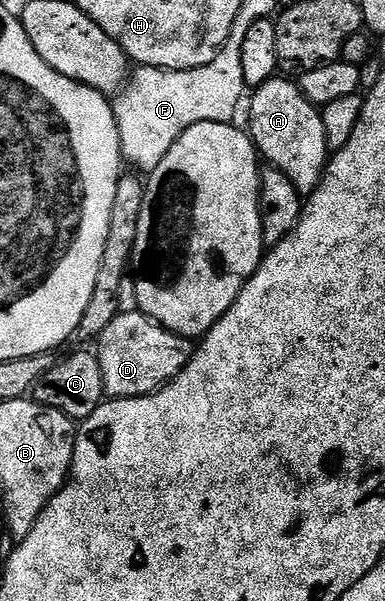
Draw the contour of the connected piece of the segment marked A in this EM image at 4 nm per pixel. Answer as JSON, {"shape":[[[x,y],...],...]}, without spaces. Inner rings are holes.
{"shape":[[[272,78],[255,88],[249,104],[247,131],[257,145],[260,159],[270,168],[277,168],[308,198],[321,185],[325,165],[331,155],[327,134],[323,134],[323,118],[318,105],[312,104],[301,92],[300,83],[289,78]]]}

